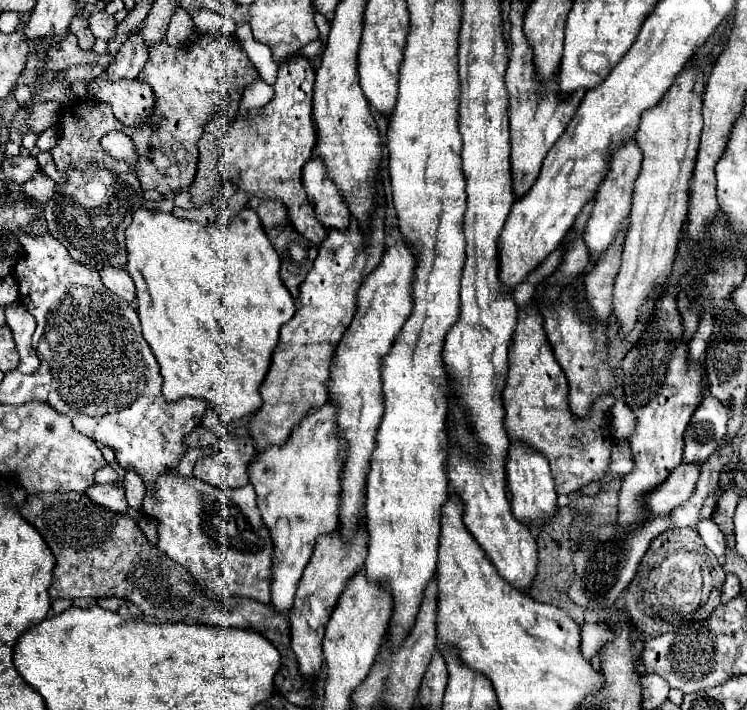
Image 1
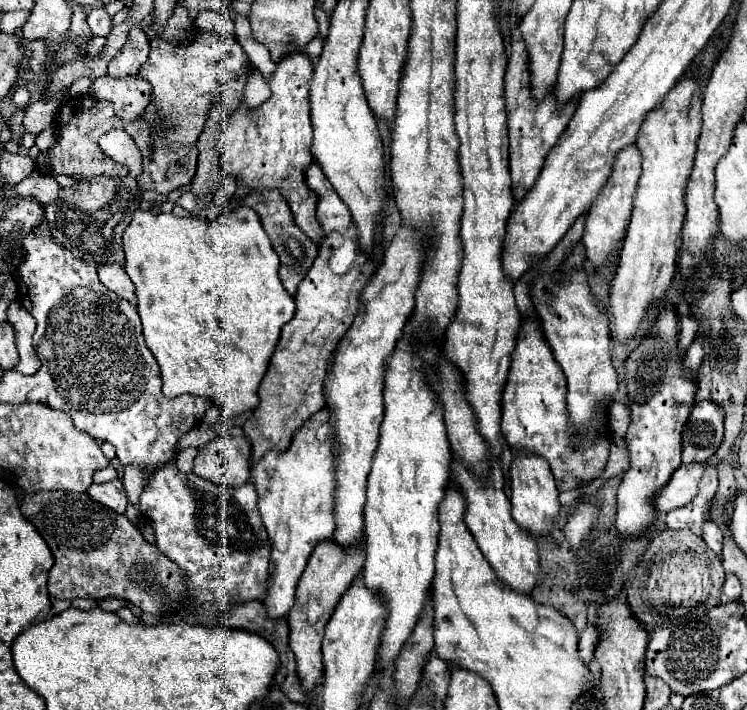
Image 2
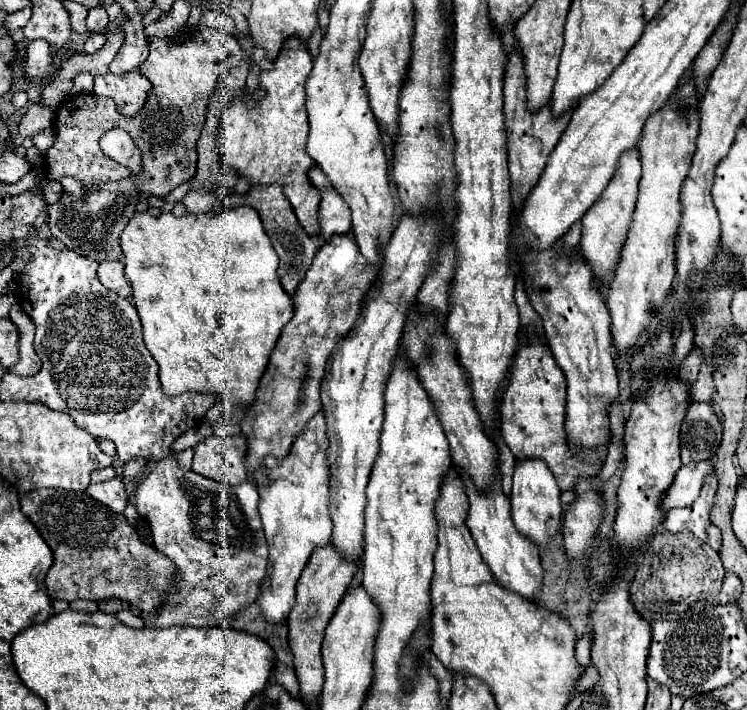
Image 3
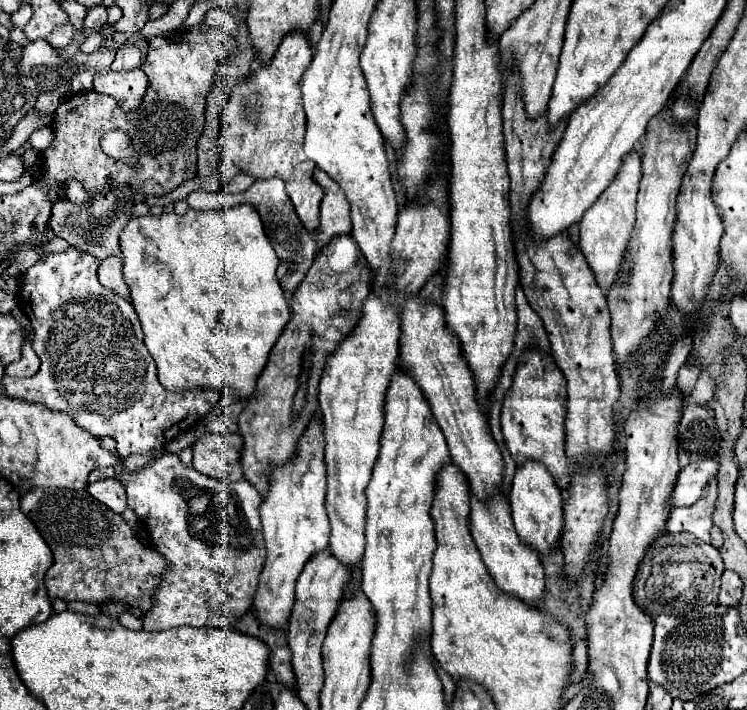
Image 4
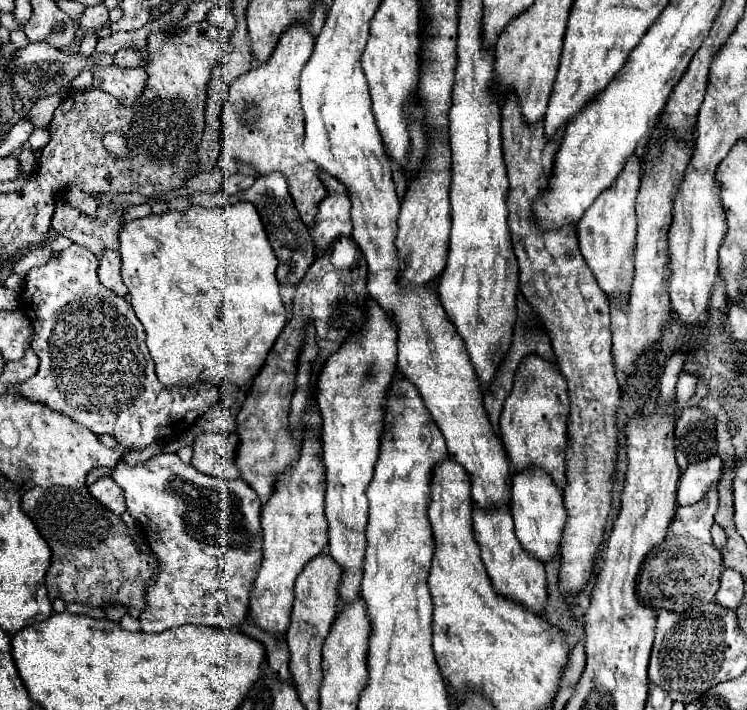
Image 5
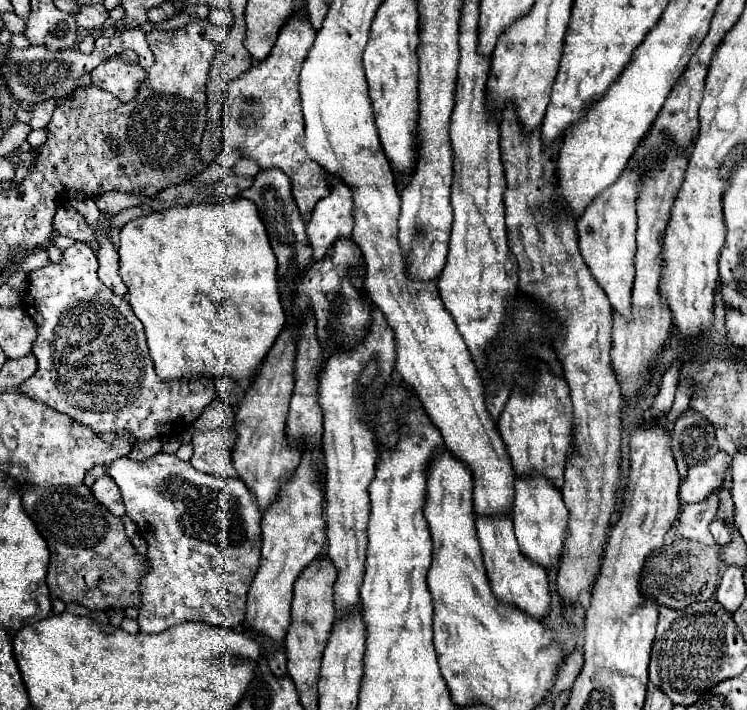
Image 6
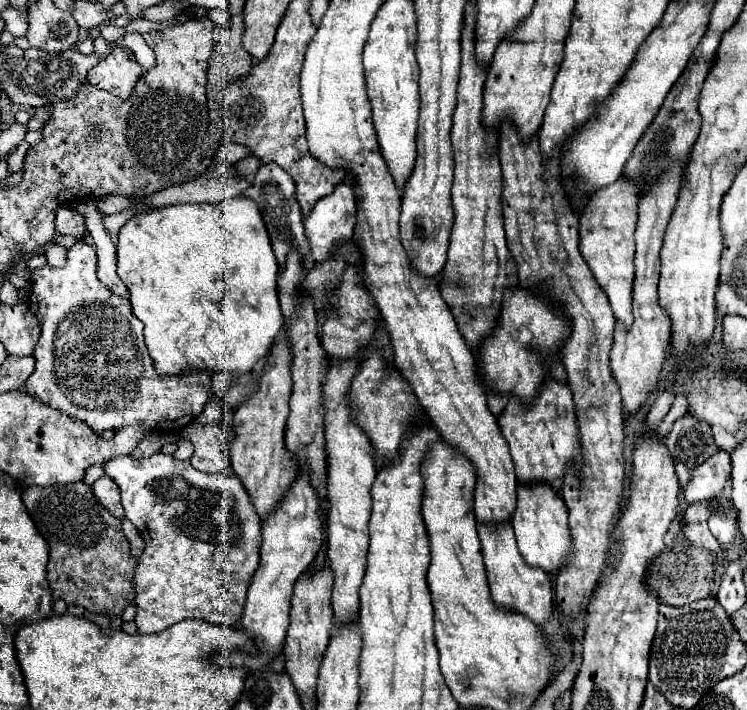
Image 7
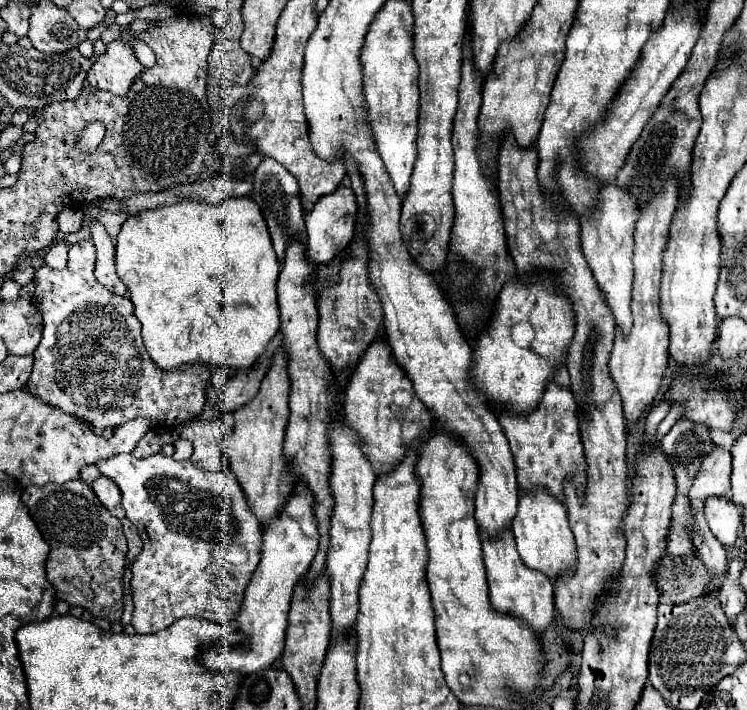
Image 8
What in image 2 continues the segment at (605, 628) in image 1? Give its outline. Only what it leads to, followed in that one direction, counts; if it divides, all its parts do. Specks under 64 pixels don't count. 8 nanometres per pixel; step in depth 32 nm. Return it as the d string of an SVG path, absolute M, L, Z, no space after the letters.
M588 624L586 630L582 630L580 634L580 644L578 644L578 650L580 650L580 658L584 662L590 662L594 658L594 650L600 642L600 628L596 624Z

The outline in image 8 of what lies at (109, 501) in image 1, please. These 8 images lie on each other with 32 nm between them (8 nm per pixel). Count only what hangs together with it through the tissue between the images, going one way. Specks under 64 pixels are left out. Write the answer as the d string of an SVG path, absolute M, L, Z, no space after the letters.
M100 476L94 484L92 484L94 494L98 496L98 500L116 516L116 518L124 518L124 508L122 508L122 500L120 500L120 488L106 476Z

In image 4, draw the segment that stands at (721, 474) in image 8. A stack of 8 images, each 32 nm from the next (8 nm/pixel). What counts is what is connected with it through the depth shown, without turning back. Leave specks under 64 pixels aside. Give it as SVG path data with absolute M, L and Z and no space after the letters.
M714 458L684 466L678 472L678 478L670 496L670 506L692 506L700 498L704 486L708 484L708 478L714 478L716 472L718 472L718 460Z

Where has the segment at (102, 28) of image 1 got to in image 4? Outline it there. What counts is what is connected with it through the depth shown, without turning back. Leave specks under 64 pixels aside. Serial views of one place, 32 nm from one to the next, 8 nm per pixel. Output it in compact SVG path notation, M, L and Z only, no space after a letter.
M104 6L88 8L88 14L84 18L84 28L86 30L100 30L106 22L108 22L108 18L106 18L106 8Z

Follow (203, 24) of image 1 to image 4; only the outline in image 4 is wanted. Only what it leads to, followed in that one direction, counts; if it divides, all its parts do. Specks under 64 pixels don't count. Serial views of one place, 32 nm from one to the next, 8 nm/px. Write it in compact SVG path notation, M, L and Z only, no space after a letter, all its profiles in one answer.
M212 8L212 10L208 10L208 12L204 14L204 22L206 22L208 26L222 28L222 30L228 32L228 34L236 34L236 30L238 30L234 18L232 18L224 8Z

